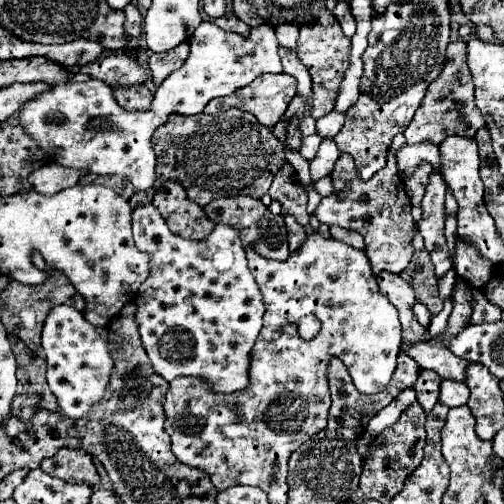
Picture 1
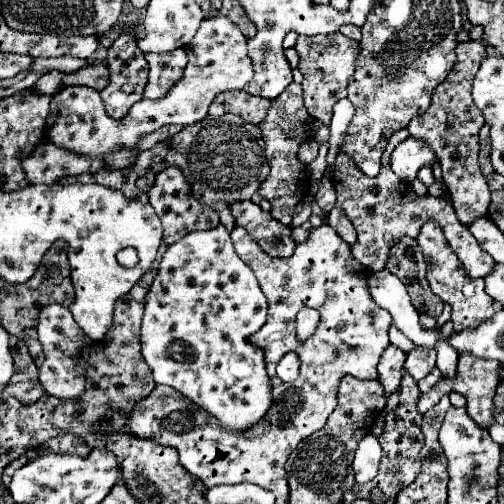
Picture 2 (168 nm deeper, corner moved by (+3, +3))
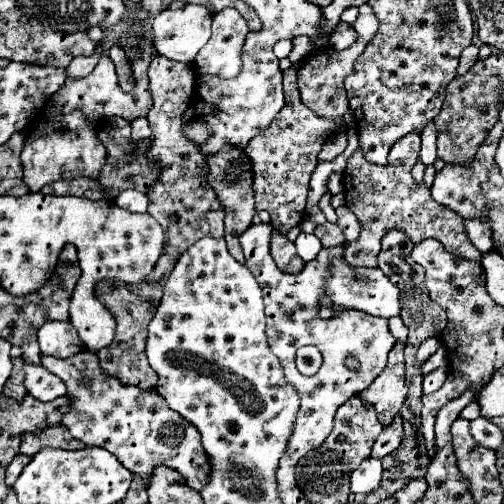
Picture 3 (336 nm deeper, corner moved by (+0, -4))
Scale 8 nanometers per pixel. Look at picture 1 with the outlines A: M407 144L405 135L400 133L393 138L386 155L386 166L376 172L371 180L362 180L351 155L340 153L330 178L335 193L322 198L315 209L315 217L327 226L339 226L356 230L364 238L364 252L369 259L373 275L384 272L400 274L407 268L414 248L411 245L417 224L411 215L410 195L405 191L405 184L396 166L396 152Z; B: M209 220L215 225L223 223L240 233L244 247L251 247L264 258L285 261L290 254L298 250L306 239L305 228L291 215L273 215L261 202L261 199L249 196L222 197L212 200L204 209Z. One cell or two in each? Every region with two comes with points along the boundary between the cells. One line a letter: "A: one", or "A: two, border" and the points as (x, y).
A: one
B: two, border (284, 215), (283, 221), (287, 232), (287, 245), (292, 252)

